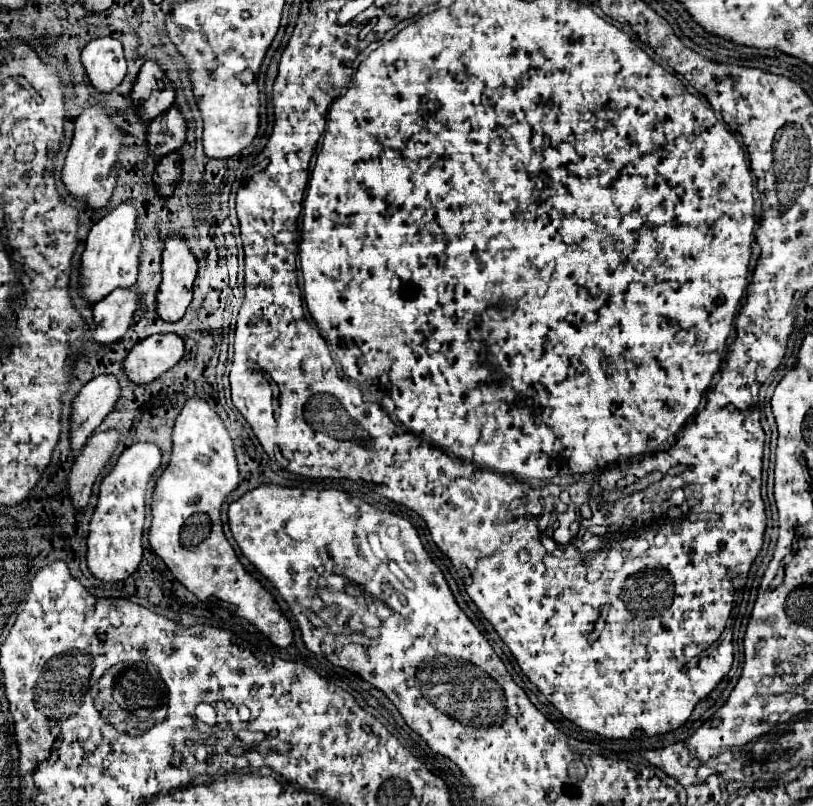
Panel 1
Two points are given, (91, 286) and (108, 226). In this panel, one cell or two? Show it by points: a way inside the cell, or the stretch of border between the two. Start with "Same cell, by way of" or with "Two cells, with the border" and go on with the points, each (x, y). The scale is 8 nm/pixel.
Same cell, by way of (95, 281)

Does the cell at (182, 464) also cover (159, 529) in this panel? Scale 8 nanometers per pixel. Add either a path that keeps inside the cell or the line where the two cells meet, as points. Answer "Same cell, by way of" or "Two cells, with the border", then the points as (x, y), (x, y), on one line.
Same cell, by way of (177, 501)

